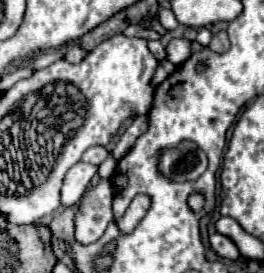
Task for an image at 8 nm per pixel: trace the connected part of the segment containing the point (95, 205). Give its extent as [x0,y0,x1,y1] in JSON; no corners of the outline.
[74,179,114,245]

